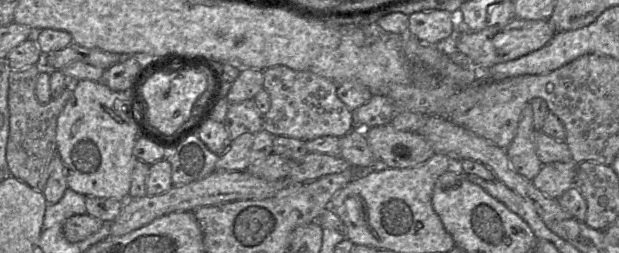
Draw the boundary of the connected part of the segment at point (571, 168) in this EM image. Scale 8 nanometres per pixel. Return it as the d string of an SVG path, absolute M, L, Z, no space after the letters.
M573 160L543 165L532 184L547 197L557 199L574 186L577 165Z

